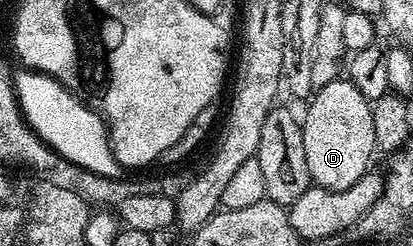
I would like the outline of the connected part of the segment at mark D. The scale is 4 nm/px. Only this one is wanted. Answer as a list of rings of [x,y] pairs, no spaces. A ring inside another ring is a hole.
[[[339,78],[317,89],[307,105],[306,116],[302,118],[302,137],[304,138],[304,154],[307,155],[308,170],[311,181],[319,188],[344,190],[356,181],[371,167],[370,160],[376,154],[374,138],[374,122],[371,103],[360,94],[356,86],[348,78]]]

